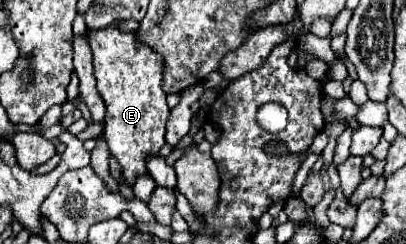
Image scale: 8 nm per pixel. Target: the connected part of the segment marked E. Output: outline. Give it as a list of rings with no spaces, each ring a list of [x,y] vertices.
[[[118,21],[112,25],[98,29],[98,31],[88,31],[88,43],[94,55],[94,77],[98,81],[98,93],[102,95],[106,103],[106,119],[104,119],[104,139],[110,147],[110,153],[118,159],[122,165],[122,181],[128,185],[134,185],[136,177],[146,175],[146,157],[156,155],[160,147],[166,143],[164,141],[164,125],[170,113],[170,107],[166,105],[166,93],[162,91],[162,71],[164,63],[162,57],[148,45],[140,43],[136,39],[136,33],[122,31],[118,27]]]

